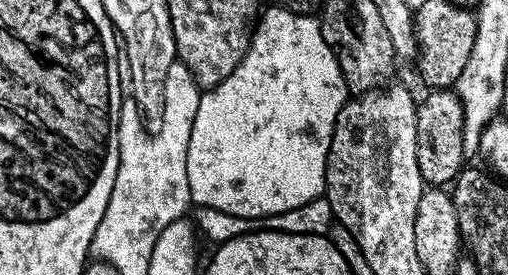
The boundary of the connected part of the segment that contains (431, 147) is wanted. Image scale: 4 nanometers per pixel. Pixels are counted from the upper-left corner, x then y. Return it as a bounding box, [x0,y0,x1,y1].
[416,89,466,187]

